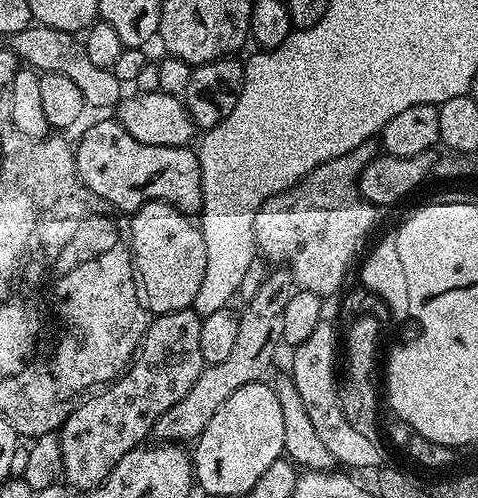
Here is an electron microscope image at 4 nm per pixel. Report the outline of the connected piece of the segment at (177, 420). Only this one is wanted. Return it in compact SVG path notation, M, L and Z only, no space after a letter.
M270 270L259 293L247 300L245 308L240 308L236 342L228 358L218 364L206 365L199 373L199 381L191 385L191 393L187 393L183 401L173 405L167 413L163 413L163 417L159 417L159 421L155 421L151 432L154 440L167 443L185 441L181 439L196 440L203 433L203 429L207 429L207 421L211 421L211 417L219 413L219 405L223 405L223 401L227 401L227 397L231 397L235 389L243 389L243 385L251 385L266 378L265 374L277 355L277 347L282 346L283 313L294 290L292 270Z

